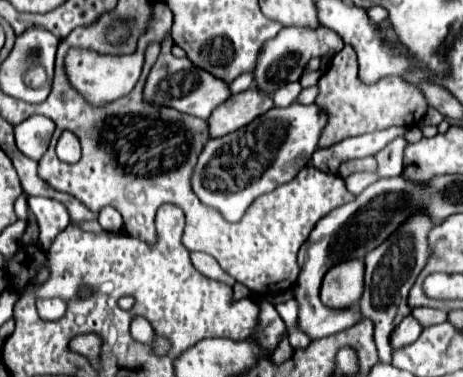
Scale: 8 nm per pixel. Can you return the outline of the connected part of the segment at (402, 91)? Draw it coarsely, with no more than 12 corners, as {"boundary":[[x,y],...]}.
{"boundary":[[349,45],[321,75],[319,149],[393,125],[413,127],[423,93],[387,75],[365,85]]}

